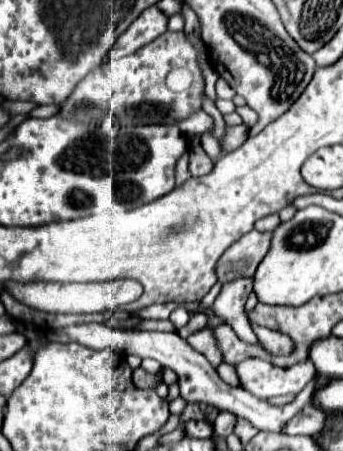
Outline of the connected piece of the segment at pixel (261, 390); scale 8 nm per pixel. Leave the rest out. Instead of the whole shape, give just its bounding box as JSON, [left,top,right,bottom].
[236,359,315,399]

